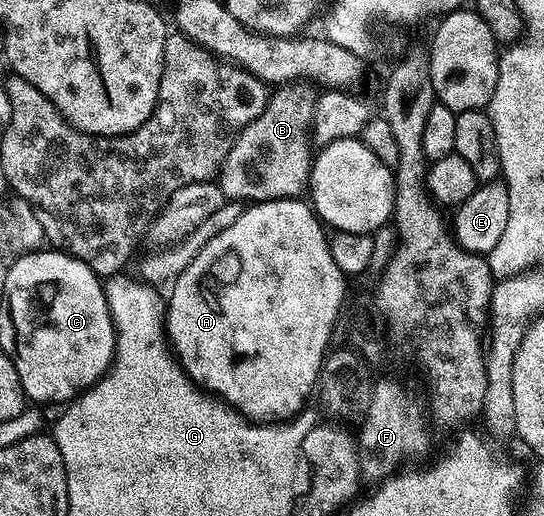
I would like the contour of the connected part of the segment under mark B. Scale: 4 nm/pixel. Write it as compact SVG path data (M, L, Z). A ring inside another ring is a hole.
M309 81L279 85L266 99L266 106L238 132L232 148L216 175L227 199L243 204L298 198L307 189L312 165L312 131L319 91Z

